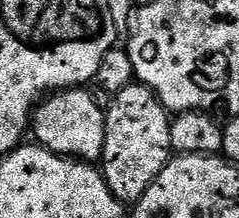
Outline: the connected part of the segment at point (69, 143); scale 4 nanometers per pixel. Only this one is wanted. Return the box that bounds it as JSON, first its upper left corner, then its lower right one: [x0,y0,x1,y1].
[33,88,107,163]

